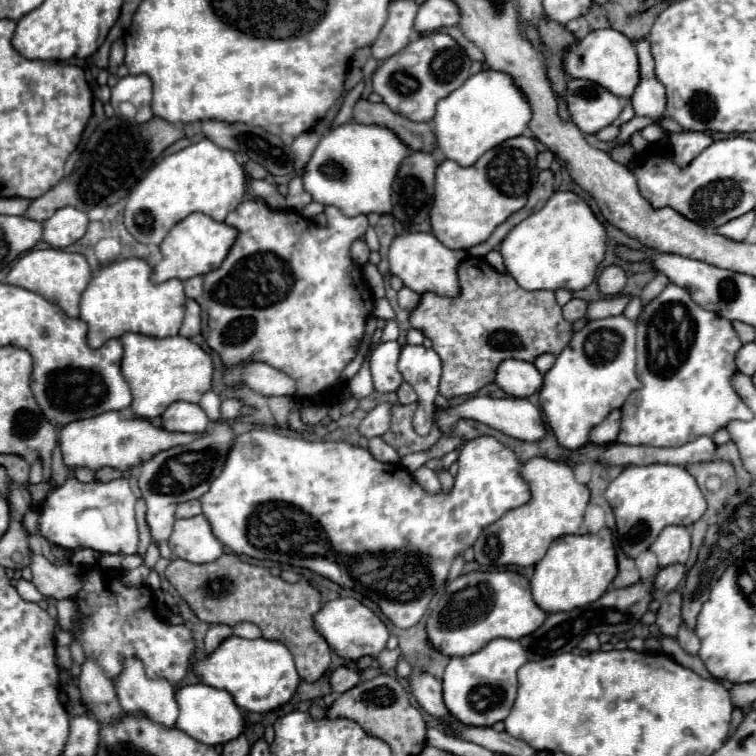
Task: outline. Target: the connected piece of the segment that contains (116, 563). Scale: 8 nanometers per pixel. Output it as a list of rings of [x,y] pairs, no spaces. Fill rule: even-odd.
[[[104,554],[100,556],[100,562],[98,562],[104,570],[114,570],[114,572],[120,572],[122,570],[122,556],[120,554]]]

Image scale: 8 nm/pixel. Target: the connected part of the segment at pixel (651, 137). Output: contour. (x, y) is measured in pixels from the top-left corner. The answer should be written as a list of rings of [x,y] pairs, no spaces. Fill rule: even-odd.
[[[651,124],[641,130],[642,137],[648,142],[654,142],[661,139],[666,131],[657,124]]]

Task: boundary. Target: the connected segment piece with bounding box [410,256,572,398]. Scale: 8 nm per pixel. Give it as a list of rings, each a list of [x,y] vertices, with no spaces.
[[[466,256],[458,264],[458,280],[460,280],[458,296],[450,298],[438,296],[434,292],[424,292],[420,296],[418,306],[410,312],[410,326],[420,330],[432,342],[432,350],[442,360],[440,394],[444,398],[476,394],[482,386],[494,380],[494,370],[498,368],[498,362],[506,358],[534,362],[544,352],[560,354],[568,346],[572,338],[572,324],[562,318],[562,308],[556,304],[554,292],[524,290],[514,282],[510,274],[498,274],[484,258],[474,256]]]

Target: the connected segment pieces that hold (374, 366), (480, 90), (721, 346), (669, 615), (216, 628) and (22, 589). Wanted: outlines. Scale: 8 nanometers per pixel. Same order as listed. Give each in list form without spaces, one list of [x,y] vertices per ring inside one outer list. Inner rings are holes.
[[[380,342],[370,354],[370,374],[378,392],[396,392],[402,384],[402,374],[396,364],[400,358],[398,342]]]
[[[484,70],[470,76],[458,90],[436,104],[432,126],[436,144],[442,150],[444,158],[454,160],[460,166],[472,166],[486,150],[500,146],[506,138],[526,134],[530,118],[530,104],[514,86],[512,78],[504,72]]]
[[[668,284],[650,304],[644,306],[638,328],[636,328],[636,350],[638,350],[638,378],[642,380],[642,388],[634,390],[626,404],[622,406],[622,428],[618,434],[620,444],[646,444],[656,448],[682,446],[698,438],[698,434],[712,436],[718,428],[726,426],[730,420],[750,420],[752,410],[738,398],[734,388],[730,386],[730,378],[736,372],[736,352],[742,346],[736,336],[732,322],[714,314],[710,310],[702,310],[686,290],[678,290],[678,286]]]
[[[676,590],[664,596],[664,602],[662,602],[662,606],[658,610],[658,618],[656,618],[656,626],[660,628],[660,632],[664,636],[676,636],[676,632],[678,632],[678,626],[682,622],[680,604],[682,604],[682,596]]]
[[[212,624],[212,628],[208,630],[208,634],[206,634],[206,638],[204,638],[206,652],[216,650],[218,644],[220,644],[224,638],[228,638],[228,636],[232,636],[232,626],[228,626],[228,624]]]
[[[20,579],[17,581],[15,587],[21,598],[26,601],[39,602],[43,599],[43,596],[38,592],[31,581]]]

